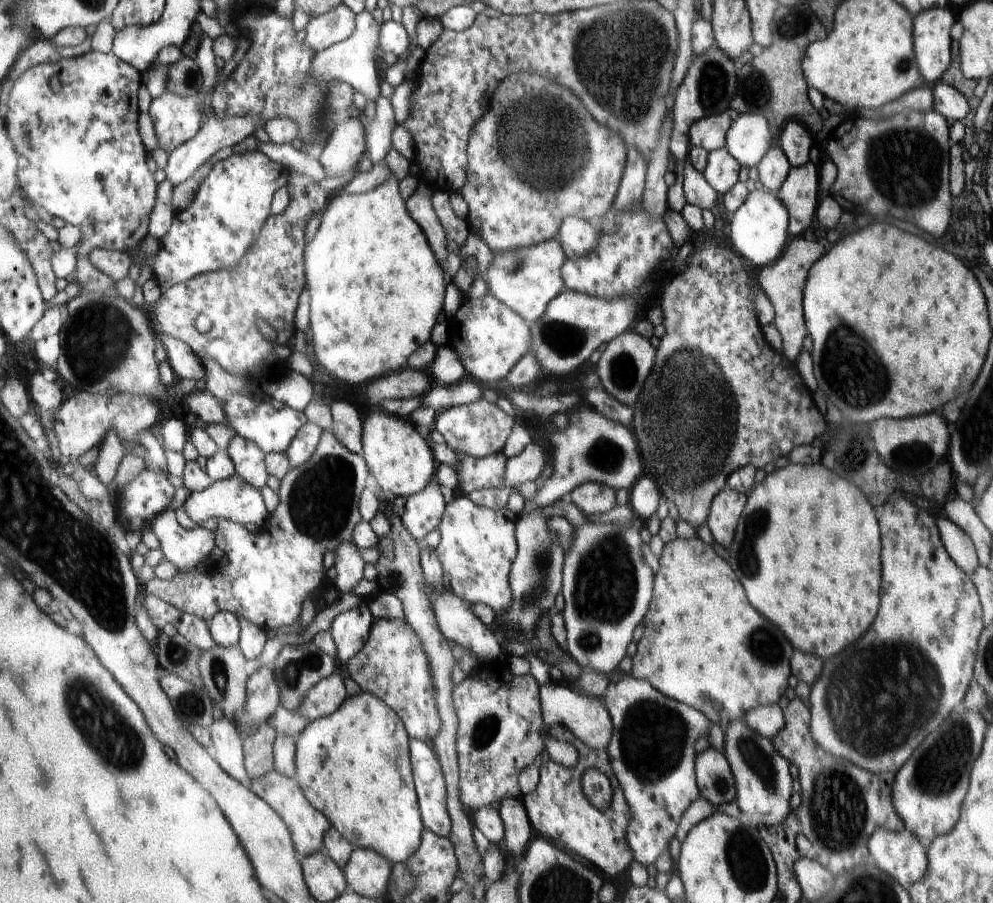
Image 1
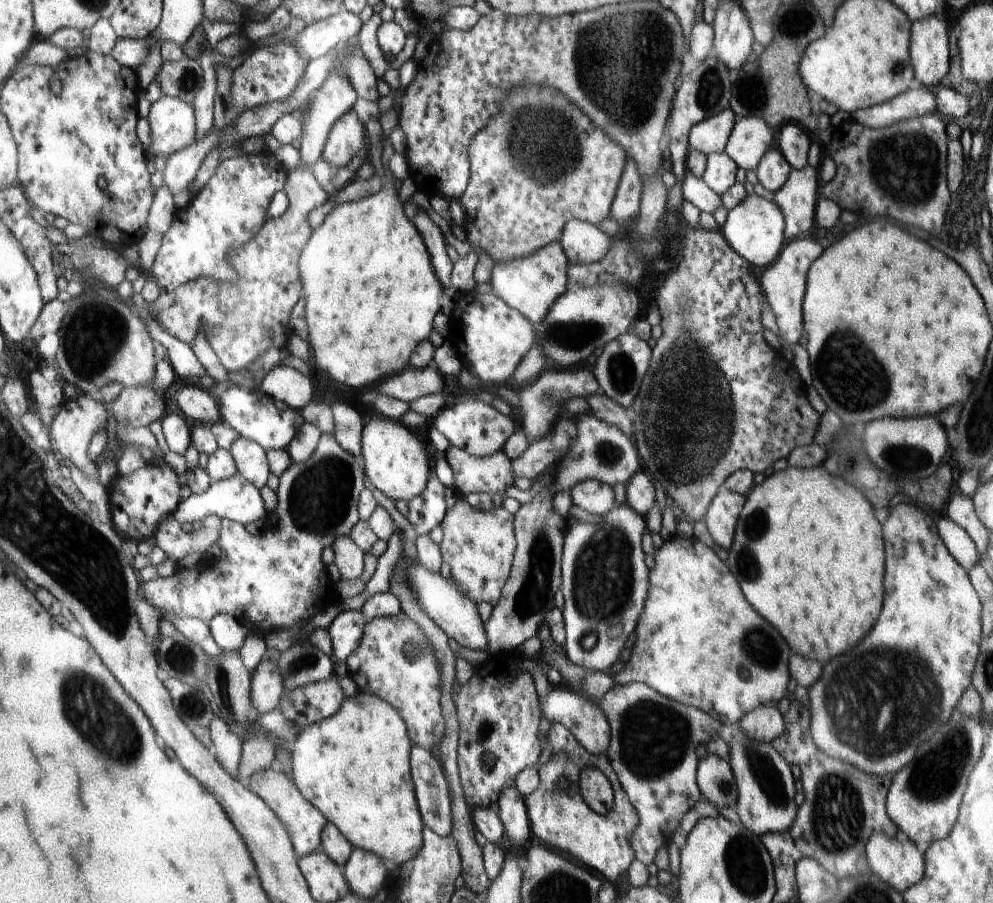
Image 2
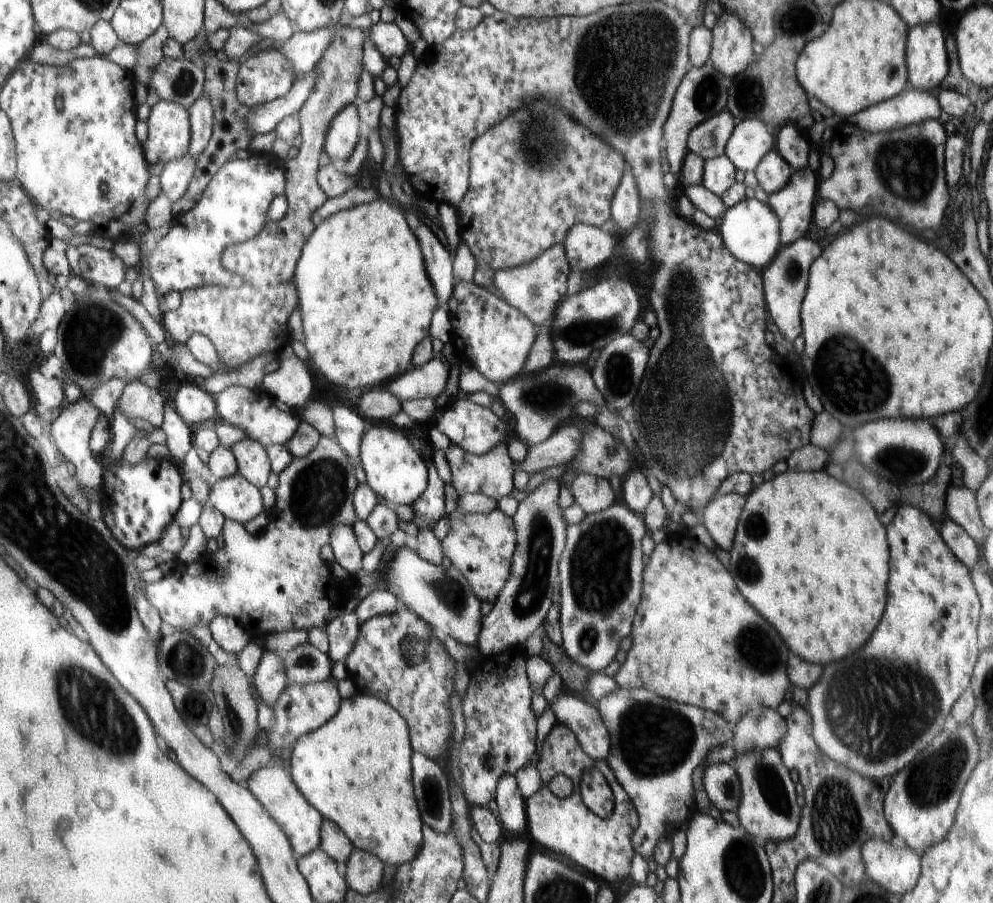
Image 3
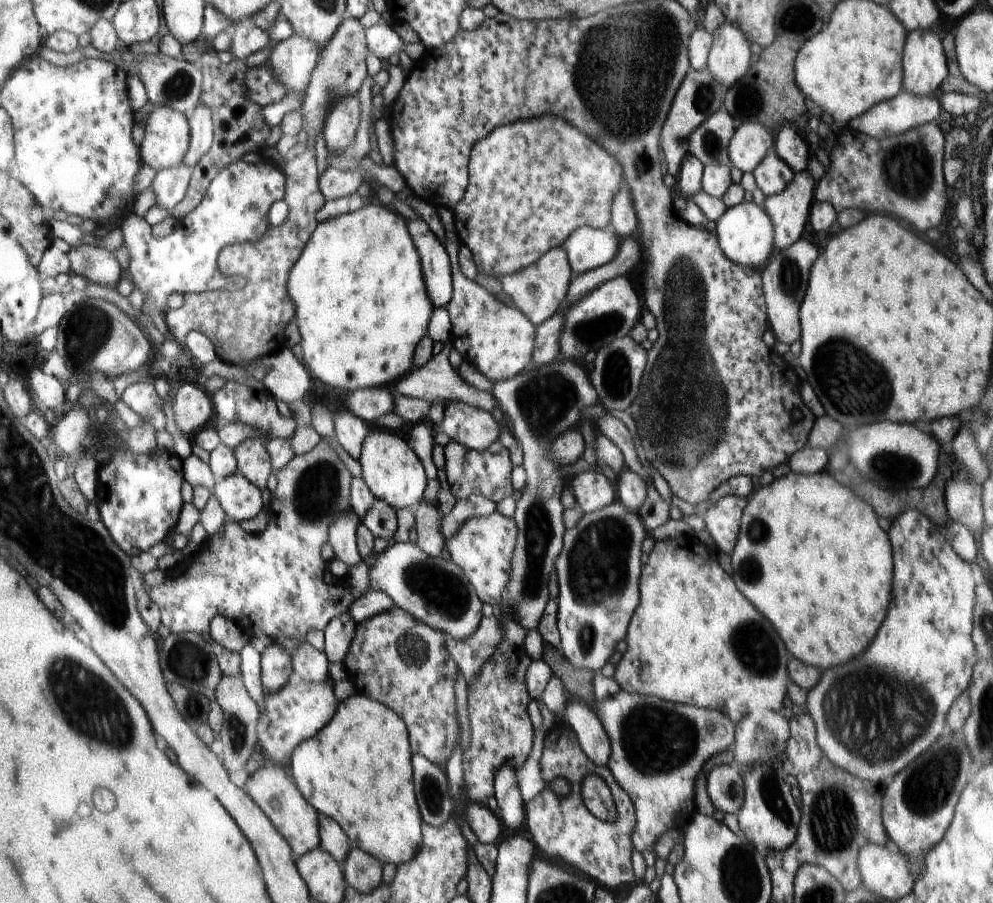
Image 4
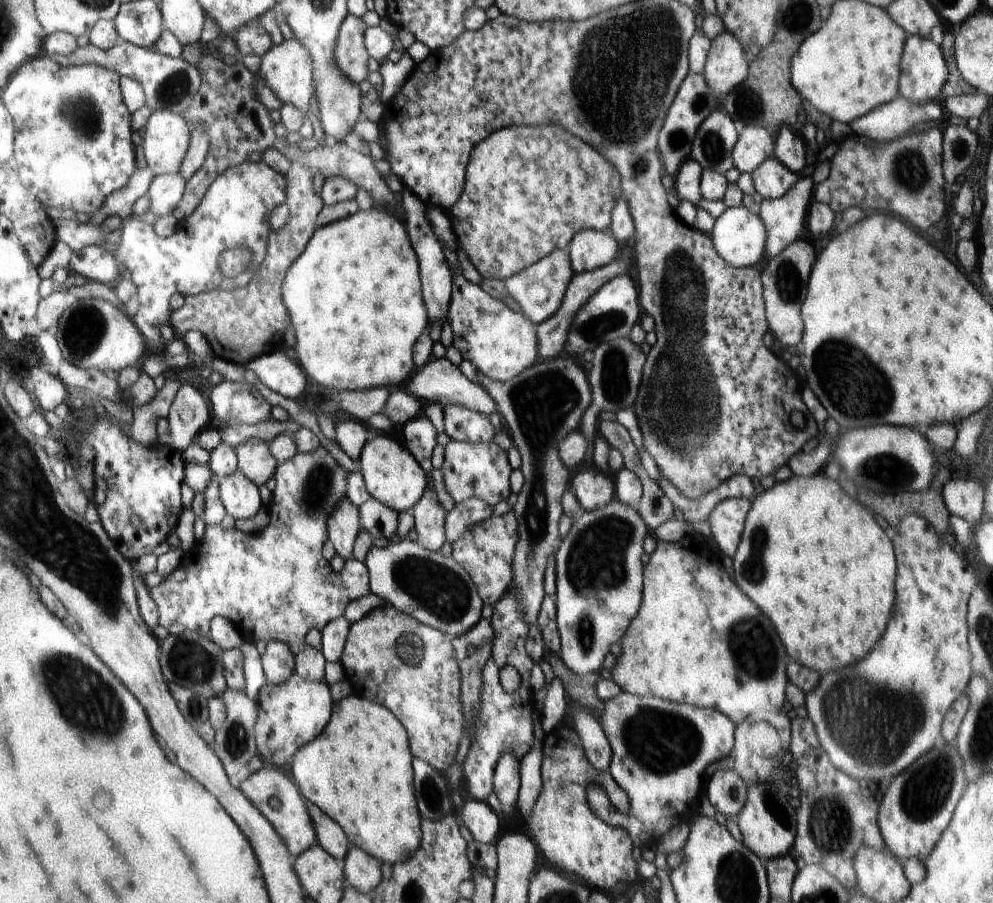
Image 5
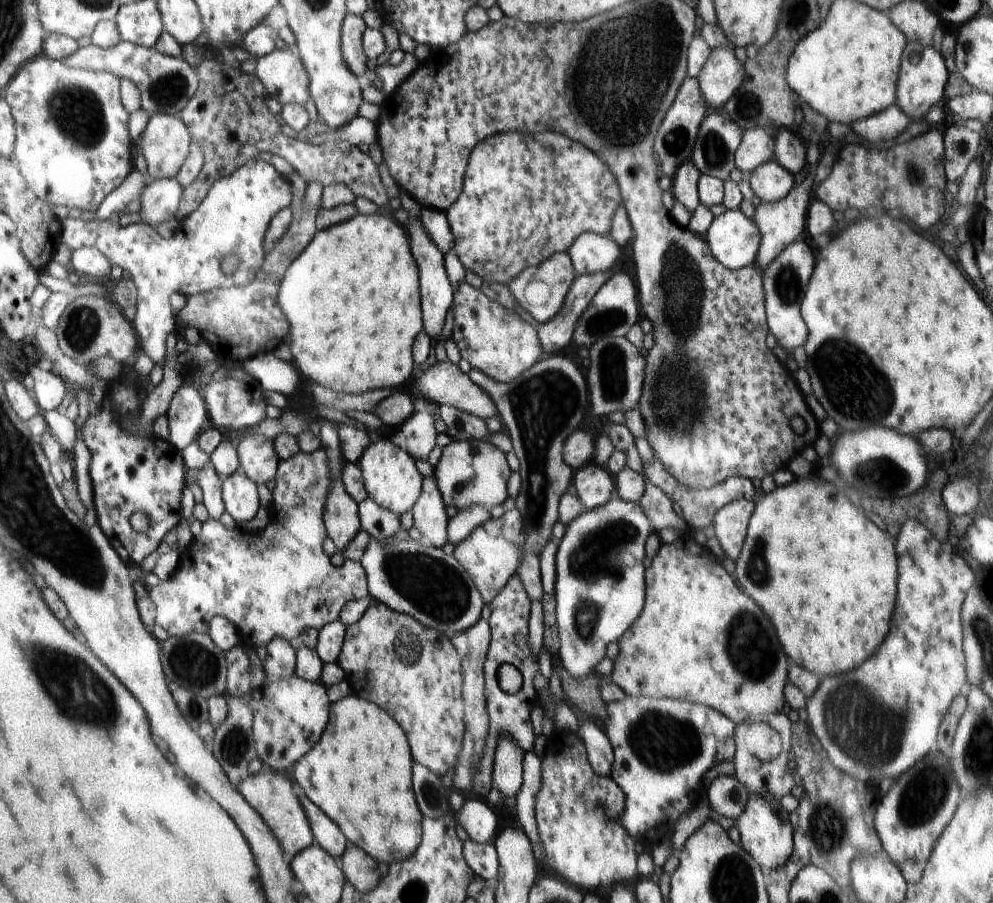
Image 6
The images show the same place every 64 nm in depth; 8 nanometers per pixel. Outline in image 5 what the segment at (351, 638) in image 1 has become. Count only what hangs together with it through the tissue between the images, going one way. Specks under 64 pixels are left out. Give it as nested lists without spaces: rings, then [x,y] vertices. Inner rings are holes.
[[[344,615],[326,625],[321,630],[321,647],[319,651],[323,654],[327,663],[341,662],[344,656],[345,642],[348,640],[349,619]]]

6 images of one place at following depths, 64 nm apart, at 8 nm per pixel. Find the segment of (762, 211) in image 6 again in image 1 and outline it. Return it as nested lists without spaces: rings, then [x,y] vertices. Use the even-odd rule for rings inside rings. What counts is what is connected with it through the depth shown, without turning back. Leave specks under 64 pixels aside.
[[[808,162],[803,167],[791,168],[785,184],[776,194],[789,211],[789,233],[792,237],[803,236],[805,230],[814,222],[818,202],[816,188],[816,168],[812,162]]]

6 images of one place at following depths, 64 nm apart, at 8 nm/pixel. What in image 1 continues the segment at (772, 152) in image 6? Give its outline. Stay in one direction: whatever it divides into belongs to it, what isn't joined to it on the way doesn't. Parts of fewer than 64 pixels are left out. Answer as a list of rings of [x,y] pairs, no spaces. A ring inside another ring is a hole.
[[[749,114],[740,115],[736,120],[732,121],[728,129],[726,150],[729,151],[742,166],[746,166],[746,168],[750,169],[760,164],[762,157],[769,152],[772,144],[772,135],[770,133],[769,121],[764,117]]]

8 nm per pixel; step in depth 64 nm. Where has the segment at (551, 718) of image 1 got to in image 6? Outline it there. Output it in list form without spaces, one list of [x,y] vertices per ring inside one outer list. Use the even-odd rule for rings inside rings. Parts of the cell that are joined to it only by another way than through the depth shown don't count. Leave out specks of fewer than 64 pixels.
[[[593,721],[579,722],[578,735],[585,744],[590,766],[598,775],[610,776],[614,763],[613,749],[602,731]]]

